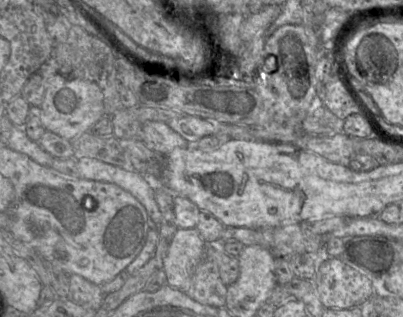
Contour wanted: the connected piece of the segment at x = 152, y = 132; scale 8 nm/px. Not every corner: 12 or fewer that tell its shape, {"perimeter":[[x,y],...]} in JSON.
{"perimeter":[[166,122],[142,123],[141,141],[167,155],[189,143]]}

